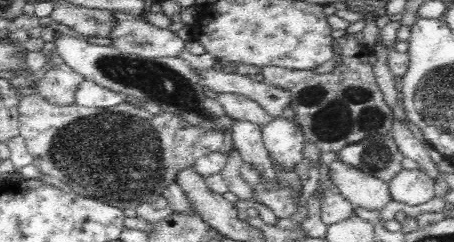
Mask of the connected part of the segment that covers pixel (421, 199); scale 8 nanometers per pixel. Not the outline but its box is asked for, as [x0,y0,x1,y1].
[389,169,435,206]

